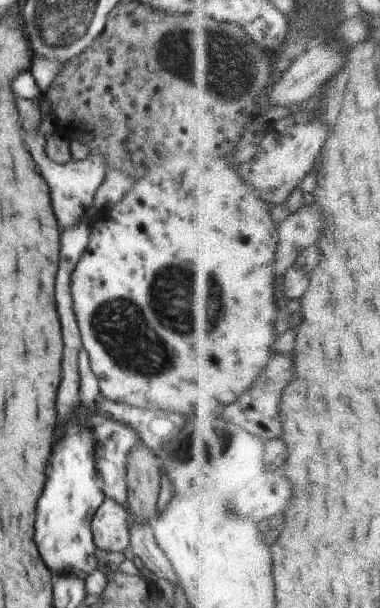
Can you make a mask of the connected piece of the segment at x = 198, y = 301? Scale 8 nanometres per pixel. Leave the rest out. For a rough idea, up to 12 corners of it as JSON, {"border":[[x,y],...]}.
{"border":[[172,152],[71,274],[100,396],[185,416],[274,358],[280,225]]}

